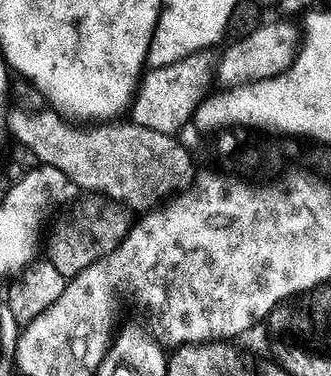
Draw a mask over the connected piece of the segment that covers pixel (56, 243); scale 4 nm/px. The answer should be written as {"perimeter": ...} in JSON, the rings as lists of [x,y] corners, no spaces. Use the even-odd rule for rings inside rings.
{"perimeter":[[[84,194],[59,213],[52,233],[46,236],[46,260],[67,278],[107,261],[126,240],[134,225],[133,213],[122,203],[101,194]],[[48,240],[48,244],[47,244]],[[107,258],[107,260],[106,260]]]}

